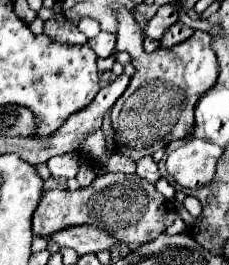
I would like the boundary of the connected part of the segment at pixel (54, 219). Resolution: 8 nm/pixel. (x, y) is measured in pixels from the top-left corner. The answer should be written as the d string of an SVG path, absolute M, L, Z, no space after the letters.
M107 173L99 175L89 187L77 191L45 191L41 205L33 215L33 233L41 237L51 237L55 231L73 225L95 225L97 229L113 233L119 243L129 247L139 247L153 241L177 219L175 205L161 195L159 211L159 191L147 179L139 175Z

